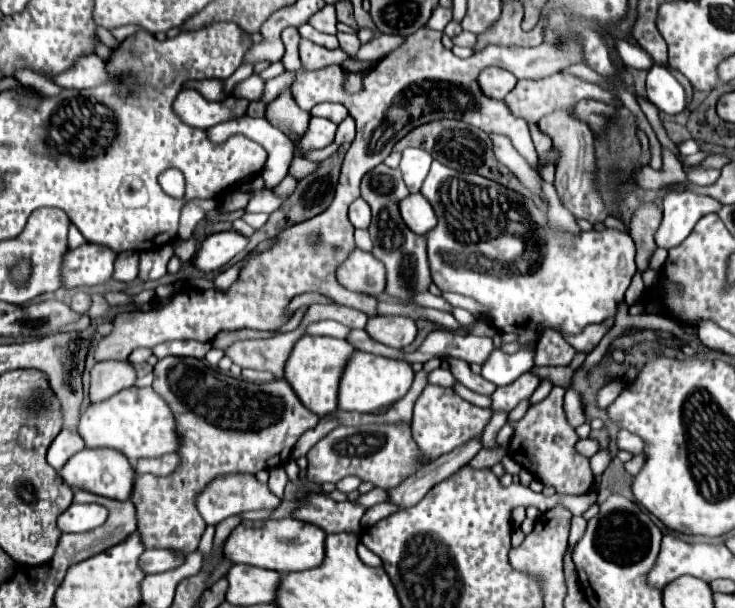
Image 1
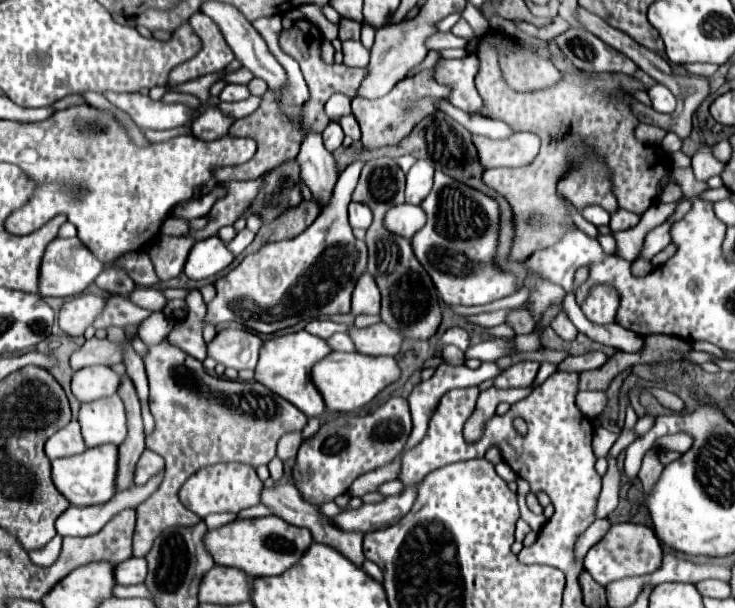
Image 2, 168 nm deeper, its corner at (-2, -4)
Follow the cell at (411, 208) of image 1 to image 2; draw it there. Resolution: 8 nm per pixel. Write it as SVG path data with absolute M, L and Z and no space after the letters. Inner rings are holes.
M411 204L393 206L387 210L383 218L385 230L403 238L411 238L417 230L423 228L423 224L425 224L425 212L421 210L421 206L411 206Z

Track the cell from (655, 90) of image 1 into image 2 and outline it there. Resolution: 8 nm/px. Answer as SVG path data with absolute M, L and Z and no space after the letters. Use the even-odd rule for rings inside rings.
M655 84L653 88L649 88L649 98L651 98L651 104L653 104L653 108L657 112L671 114L675 110L677 100L675 100L673 92L667 86L663 86L663 84Z

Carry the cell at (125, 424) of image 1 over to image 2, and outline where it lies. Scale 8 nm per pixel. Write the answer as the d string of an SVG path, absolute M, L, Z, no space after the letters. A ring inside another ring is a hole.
M113 394L107 398L81 404L79 424L83 440L89 448L107 442L121 444L121 440L125 440L127 436L123 400L117 394Z

